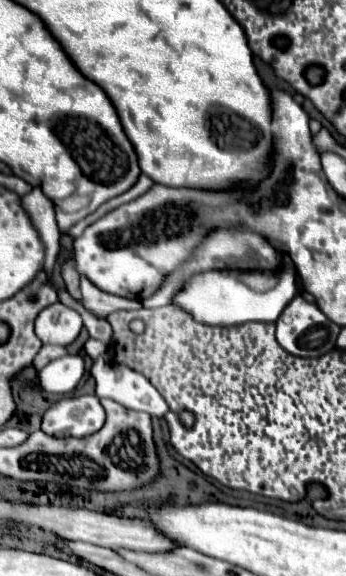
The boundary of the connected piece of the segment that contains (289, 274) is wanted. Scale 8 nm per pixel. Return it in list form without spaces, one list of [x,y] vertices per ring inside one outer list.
[[[283,255],[287,267],[279,279],[279,283],[261,293],[253,293],[253,289],[245,283],[239,283],[239,277],[235,273],[223,273],[223,271],[209,271],[209,273],[199,273],[191,277],[191,281],[183,287],[183,291],[175,297],[175,305],[181,309],[189,311],[195,321],[207,323],[207,325],[241,325],[249,321],[277,321],[281,315],[283,307],[299,293],[295,285],[297,271],[293,263]]]

